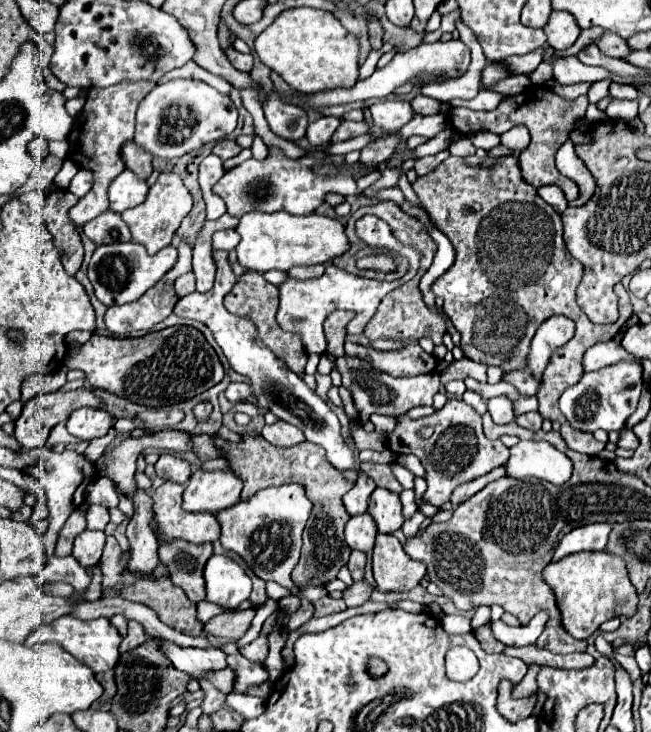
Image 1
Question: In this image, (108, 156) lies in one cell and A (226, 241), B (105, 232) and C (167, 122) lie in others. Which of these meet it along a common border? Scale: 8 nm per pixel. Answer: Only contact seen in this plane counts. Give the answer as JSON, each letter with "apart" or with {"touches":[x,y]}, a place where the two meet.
{"A":"apart","B":{"touches":[94,217]},"C":{"touches":[136,111]}}

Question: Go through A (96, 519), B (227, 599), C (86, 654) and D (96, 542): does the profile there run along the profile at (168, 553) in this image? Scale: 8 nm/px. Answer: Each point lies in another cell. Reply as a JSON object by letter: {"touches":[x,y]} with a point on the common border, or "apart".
{"A":"apart","B":{"touches":[204,577]},"C":"apart","D":"apart"}

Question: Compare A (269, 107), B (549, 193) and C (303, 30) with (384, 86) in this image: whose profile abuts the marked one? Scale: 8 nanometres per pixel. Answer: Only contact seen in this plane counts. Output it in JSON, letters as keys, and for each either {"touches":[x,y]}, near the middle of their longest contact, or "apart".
{"A":{"touches":[294,103]},"B":"apart","C":{"touches":[332,89]}}

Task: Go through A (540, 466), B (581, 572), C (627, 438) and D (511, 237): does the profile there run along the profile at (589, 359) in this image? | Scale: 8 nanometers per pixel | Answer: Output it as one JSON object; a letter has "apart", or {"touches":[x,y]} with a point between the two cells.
{"A":"apart","B":"apart","C":"apart","D":{"touches":[590,347]}}

